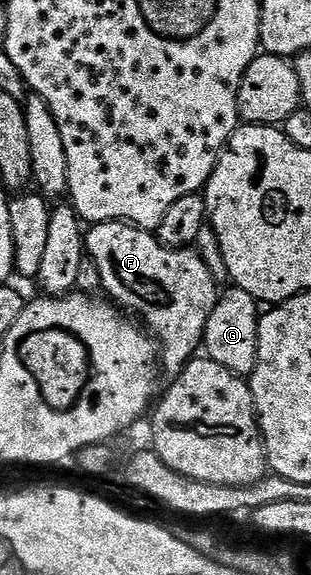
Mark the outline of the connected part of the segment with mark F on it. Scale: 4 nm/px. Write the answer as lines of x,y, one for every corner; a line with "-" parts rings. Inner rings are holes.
103,221
89,226
86,233
86,255
100,269
105,296
110,296
107,298
119,310
127,314
135,313
130,314
135,318
142,317
141,324
160,346
161,368
165,372
167,369
170,375
181,373
183,365
203,348
208,315
212,315
220,296
220,286
212,279
212,271
208,271
208,263
204,263
197,248
170,249
149,229
140,229
125,221

